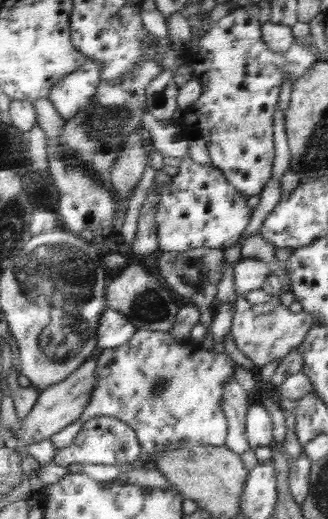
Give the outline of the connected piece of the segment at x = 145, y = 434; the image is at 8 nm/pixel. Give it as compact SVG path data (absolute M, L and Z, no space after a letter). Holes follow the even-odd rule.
M139 329L127 344L120 345L116 349L102 349L97 352L95 358L98 366L99 378L96 382L91 405L84 409L82 416L72 422L66 429L50 437L50 444L55 446L55 450L68 448L74 438L76 438L84 422L99 416L111 416L117 418L134 429L140 445L140 457L131 463L122 464L84 464L72 463L67 466L70 473L84 473L97 482L113 481L119 474L136 470L142 466L150 466L152 457L160 453L162 449L168 449L168 445L200 443L202 445L222 446L227 437L227 418L224 414L222 401L224 395L224 385L230 381L230 377L235 376L236 362L225 352L215 353L204 349L200 344L190 340L188 344L180 343L172 334L159 330ZM162 381L164 390L154 394L156 383Z

